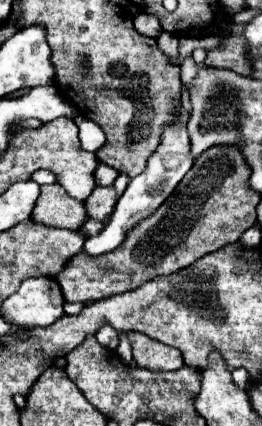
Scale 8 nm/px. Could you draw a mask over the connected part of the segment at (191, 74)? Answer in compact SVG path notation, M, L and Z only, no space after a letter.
M186 58L180 68L182 68L182 84L186 88L192 88L192 80L196 78L196 62L192 58Z

